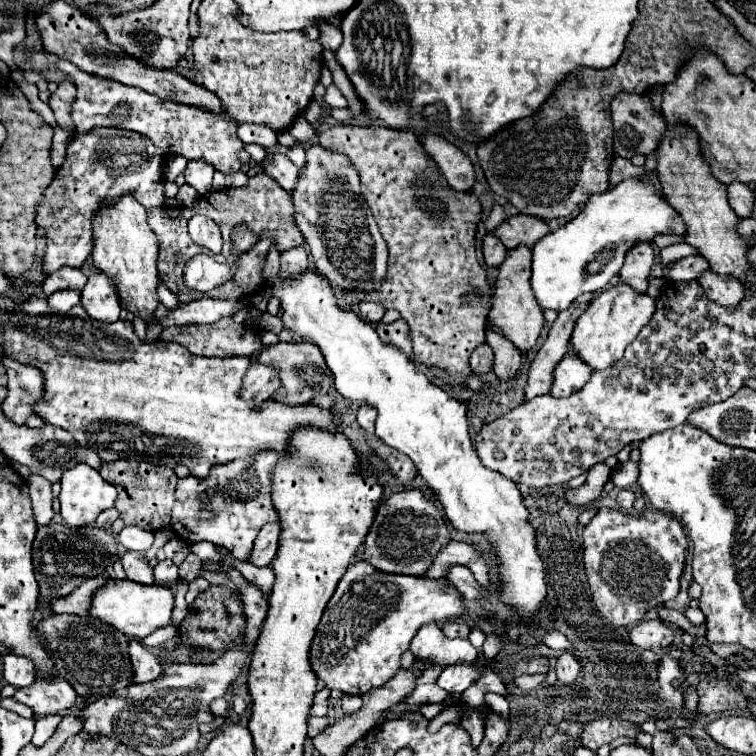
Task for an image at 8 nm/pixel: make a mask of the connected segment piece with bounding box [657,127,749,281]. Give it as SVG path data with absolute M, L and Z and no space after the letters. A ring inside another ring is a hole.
M667 129L657 147L657 171L665 199L673 209L681 213L683 221L687 221L685 241L709 261L715 273L733 275L745 281L745 271L749 269L745 253L749 249L749 243L735 231L737 215L727 203L725 185L713 177L709 163L699 153L699 137L695 129ZM675 165L681 165L681 169L677 171Z

